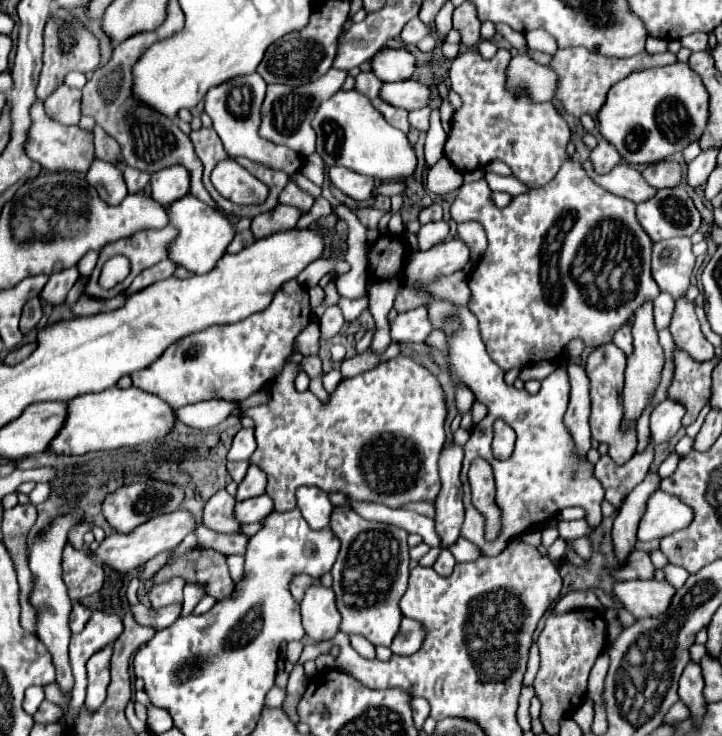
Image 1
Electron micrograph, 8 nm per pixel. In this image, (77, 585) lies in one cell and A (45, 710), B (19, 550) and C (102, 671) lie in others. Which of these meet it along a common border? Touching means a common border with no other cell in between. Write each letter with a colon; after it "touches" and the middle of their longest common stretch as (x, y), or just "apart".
A: apart
B: apart
C: apart

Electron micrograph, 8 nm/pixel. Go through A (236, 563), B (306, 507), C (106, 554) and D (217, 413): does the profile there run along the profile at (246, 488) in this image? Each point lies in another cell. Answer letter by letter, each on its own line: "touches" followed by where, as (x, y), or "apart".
A: apart
B: apart
C: apart
D: apart

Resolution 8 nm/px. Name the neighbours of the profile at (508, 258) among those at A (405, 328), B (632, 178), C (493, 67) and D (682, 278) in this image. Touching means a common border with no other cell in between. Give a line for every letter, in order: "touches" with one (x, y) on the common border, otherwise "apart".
A: apart
B: touches (603, 187)
C: touches (551, 179)
D: touches (650, 269)

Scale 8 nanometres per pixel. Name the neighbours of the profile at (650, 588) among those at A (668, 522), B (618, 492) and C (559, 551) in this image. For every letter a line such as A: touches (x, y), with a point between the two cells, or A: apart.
A: apart
B: apart
C: apart

